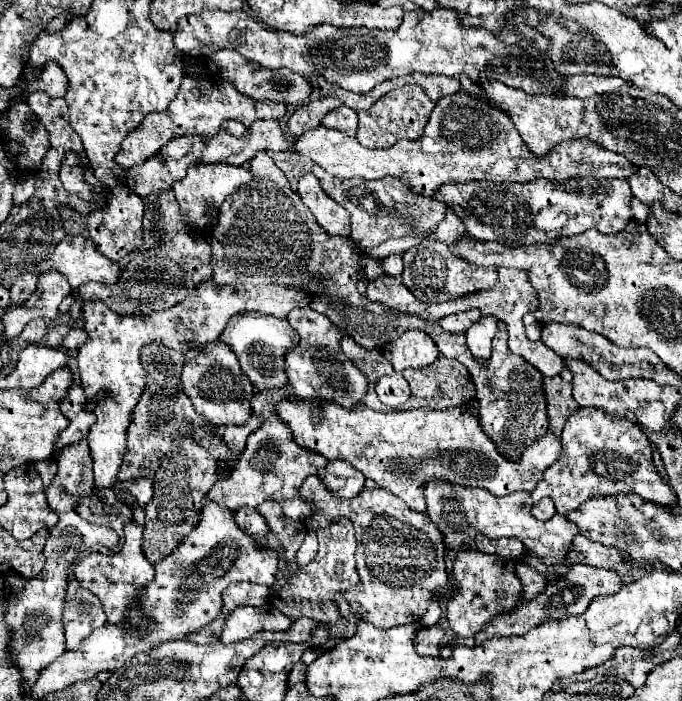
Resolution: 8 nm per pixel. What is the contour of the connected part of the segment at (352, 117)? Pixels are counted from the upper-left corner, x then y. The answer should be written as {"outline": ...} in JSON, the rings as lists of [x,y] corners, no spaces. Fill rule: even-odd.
{"outline":[[[341,106],[341,108],[335,108],[331,110],[323,120],[321,124],[325,128],[333,128],[333,130],[341,130],[349,136],[355,136],[357,134],[357,114],[355,110],[349,110],[347,106]]]}

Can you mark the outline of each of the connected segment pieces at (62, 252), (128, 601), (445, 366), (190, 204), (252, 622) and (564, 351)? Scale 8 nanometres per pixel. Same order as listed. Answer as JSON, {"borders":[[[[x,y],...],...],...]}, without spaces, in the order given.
{"borders":[[[[67,236],[65,240],[61,240],[51,256],[51,260],[43,266],[39,266],[39,272],[49,272],[49,270],[57,270],[61,272],[67,282],[71,284],[71,290],[77,290],[81,284],[93,280],[93,282],[103,282],[103,284],[115,284],[121,278],[121,270],[115,262],[111,262],[109,258],[105,258],[99,250],[97,244],[85,236]]],[[[133,520],[125,526],[125,544],[119,552],[109,552],[109,554],[97,554],[97,556],[85,556],[81,562],[75,566],[75,578],[83,588],[89,588],[101,602],[105,616],[111,624],[123,624],[125,620],[125,608],[135,606],[139,602],[137,594],[141,586],[145,586],[151,580],[151,570],[153,566],[147,562],[143,550],[143,526],[135,524]]],[[[439,356],[437,362],[427,368],[421,368],[421,370],[405,368],[401,374],[405,376],[405,380],[411,386],[411,398],[405,402],[403,408],[427,406],[433,410],[445,410],[445,408],[469,402],[469,398],[473,398],[473,394],[475,394],[475,386],[471,382],[469,370],[463,364],[459,364],[457,360],[447,360],[445,356]]],[[[201,164],[201,166],[193,166],[187,170],[187,176],[183,180],[177,182],[175,186],[175,192],[177,192],[177,198],[179,198],[179,206],[181,206],[181,214],[189,218],[189,224],[197,230],[207,230],[211,224],[211,220],[205,216],[203,212],[203,204],[207,200],[211,200],[217,208],[223,204],[223,200],[233,194],[239,186],[245,184],[245,180],[241,178],[241,170],[245,170],[243,166],[231,166],[231,164]]],[[[241,606],[237,610],[233,610],[233,614],[229,614],[226,619],[225,628],[221,635],[223,644],[231,644],[231,642],[239,642],[245,640],[249,636],[253,636],[255,632],[283,632],[293,624],[291,618],[287,618],[281,610],[271,608],[271,606]]],[[[555,322],[545,324],[543,334],[541,334],[541,342],[545,346],[549,346],[555,354],[587,362],[607,380],[625,380],[625,378],[637,378],[639,376],[639,350],[623,350],[623,348],[615,346],[613,342],[609,342],[605,336],[601,336],[597,332],[589,332],[581,326],[555,324]]]]}

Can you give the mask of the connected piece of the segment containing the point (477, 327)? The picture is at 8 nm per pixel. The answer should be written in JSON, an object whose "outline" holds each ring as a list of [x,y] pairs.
{"outline":[[[491,316],[479,318],[467,332],[467,348],[473,354],[473,358],[485,362],[491,358],[491,340],[497,332],[497,320]]]}

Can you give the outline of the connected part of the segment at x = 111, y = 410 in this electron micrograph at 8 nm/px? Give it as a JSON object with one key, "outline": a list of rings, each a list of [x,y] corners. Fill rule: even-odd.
{"outline":[[[213,280],[197,284],[185,300],[177,302],[175,306],[163,312],[151,312],[151,314],[137,312],[131,316],[119,316],[103,302],[85,302],[83,328],[87,332],[87,340],[77,354],[79,374],[83,378],[83,388],[87,398],[93,398],[103,392],[107,394],[107,398],[101,400],[93,410],[97,416],[97,422],[93,424],[93,430],[89,430],[89,436],[87,436],[87,446],[93,458],[95,488],[97,490],[111,488],[119,472],[119,466],[123,462],[131,414],[146,386],[146,373],[139,362],[141,358],[139,350],[145,344],[163,342],[165,346],[185,354],[193,346],[203,346],[219,338],[219,334],[227,324],[227,322],[221,322],[221,316],[231,318],[243,312],[259,312],[275,318],[287,318],[287,314],[293,308],[305,308],[309,306],[309,302],[311,302],[311,296],[303,288],[285,288],[285,286],[269,284],[269,286],[259,286],[251,290],[245,290],[245,288],[235,290],[233,286],[219,286]]]}

